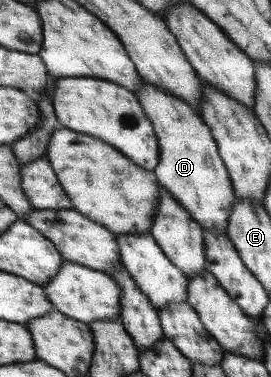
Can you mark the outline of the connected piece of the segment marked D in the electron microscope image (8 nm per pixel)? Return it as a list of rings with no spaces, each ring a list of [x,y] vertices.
[[[142,79],[140,91],[135,93],[154,127],[159,147],[159,162],[154,174],[159,186],[182,205],[204,231],[226,235],[228,219],[236,198],[229,172],[218,154],[218,146],[210,128],[184,101],[169,95]]]

